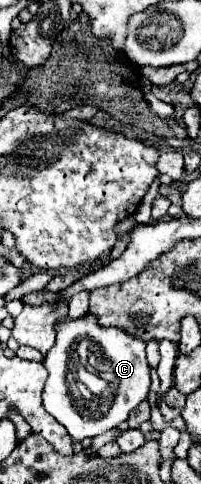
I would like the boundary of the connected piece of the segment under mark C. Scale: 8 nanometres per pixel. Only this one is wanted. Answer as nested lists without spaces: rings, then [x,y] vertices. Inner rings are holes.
[[[79,317],[75,321],[69,321],[69,319],[61,319],[57,323],[57,341],[55,345],[49,349],[43,365],[49,373],[47,381],[45,381],[45,387],[43,387],[43,405],[45,405],[45,411],[55,417],[57,423],[61,423],[67,433],[71,435],[73,441],[83,441],[85,437],[97,437],[121,423],[127,421],[129,413],[143,401],[147,399],[147,391],[149,391],[149,385],[151,385],[151,379],[149,379],[149,365],[147,365],[147,359],[145,359],[145,343],[143,341],[137,341],[135,337],[129,337],[125,331],[121,329],[101,329],[93,317]],[[81,369],[87,369],[89,373],[97,375],[99,379],[105,381],[105,385],[85,385],[81,379],[79,379],[79,371]],[[107,391],[115,391],[113,397],[107,395]]]

